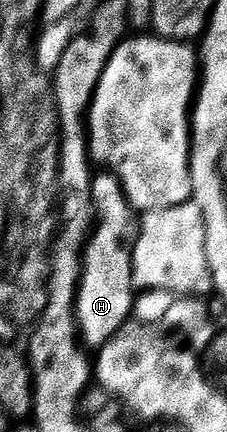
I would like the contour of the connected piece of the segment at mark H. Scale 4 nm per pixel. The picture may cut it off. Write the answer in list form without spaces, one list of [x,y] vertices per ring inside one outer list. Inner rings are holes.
[[[100,172],[93,177],[92,206],[96,210],[95,225],[84,248],[84,271],[80,274],[80,290],[76,294],[76,324],[83,345],[99,348],[134,314],[132,250],[128,246],[128,237],[134,234],[134,211],[122,184],[111,172]]]

